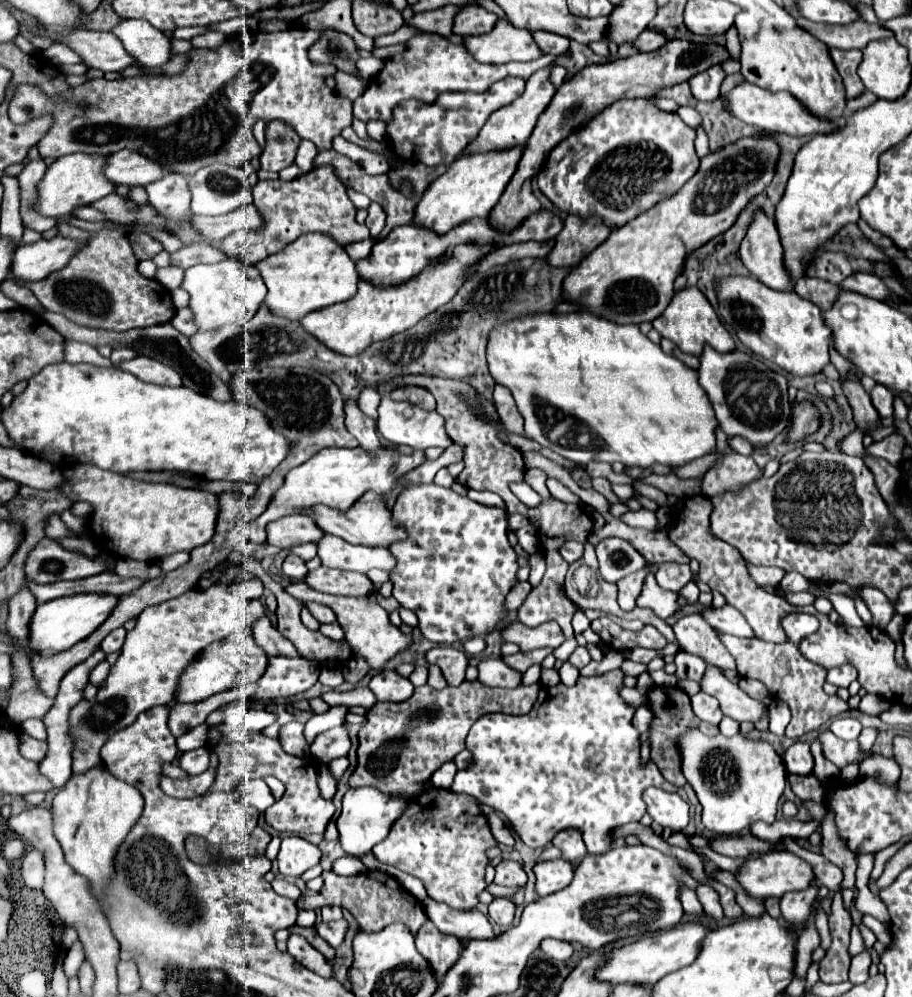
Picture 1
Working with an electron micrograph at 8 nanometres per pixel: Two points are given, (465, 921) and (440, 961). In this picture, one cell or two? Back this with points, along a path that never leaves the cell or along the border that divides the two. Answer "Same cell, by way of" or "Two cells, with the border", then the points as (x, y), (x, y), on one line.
Two cells, with the border (428, 919), (435, 924), (436, 929), (441, 930), (445, 934), (452, 934), (463, 942)

